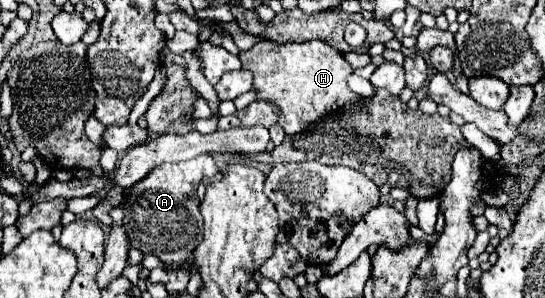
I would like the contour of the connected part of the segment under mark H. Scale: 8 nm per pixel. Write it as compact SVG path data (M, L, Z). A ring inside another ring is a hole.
M261 41L249 51L241 51L239 59L243 69L253 73L253 89L257 91L257 99L277 105L277 123L285 129L285 135L301 133L311 123L317 123L333 113L343 113L347 105L359 109L357 105L363 101L347 87L347 77L353 73L353 67L337 49L323 41Z

